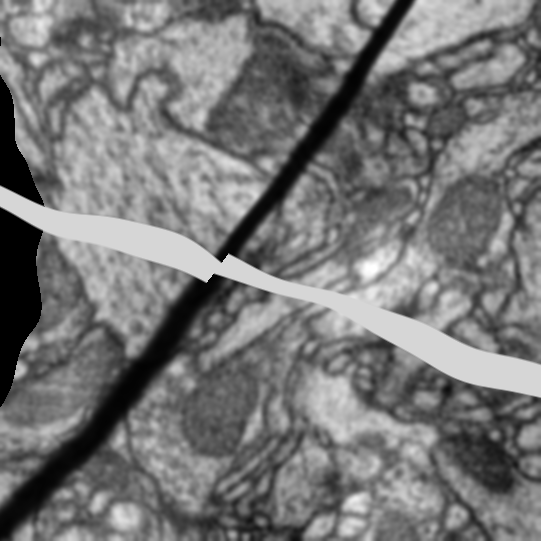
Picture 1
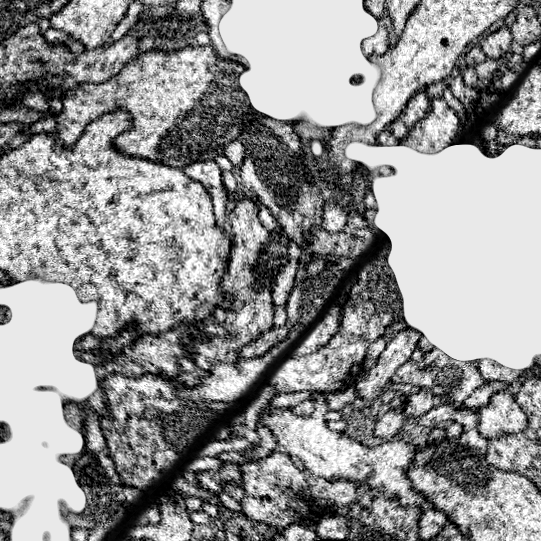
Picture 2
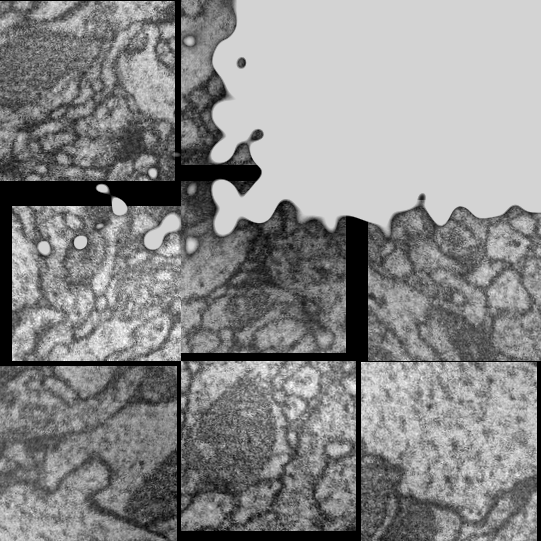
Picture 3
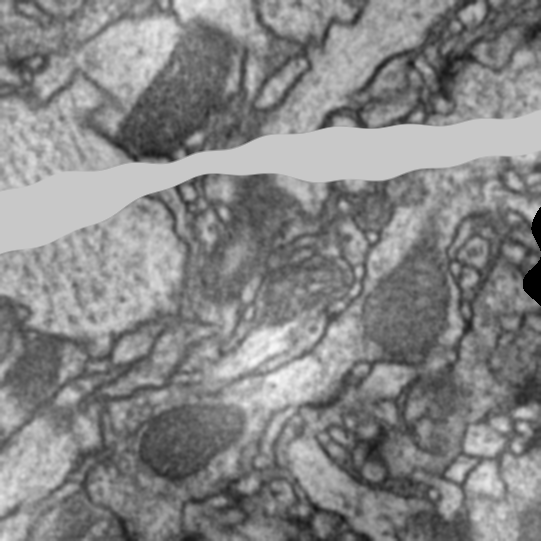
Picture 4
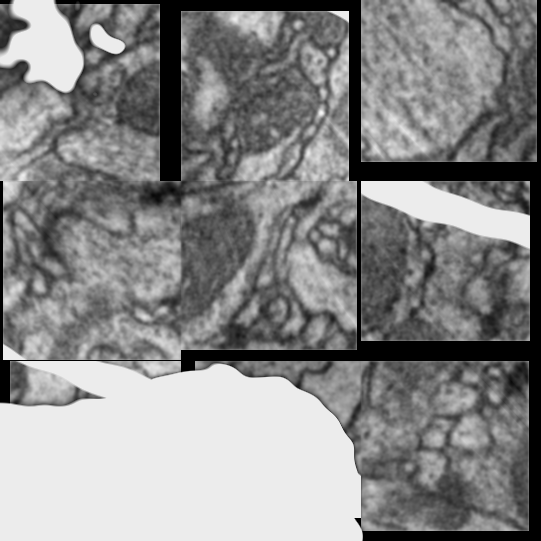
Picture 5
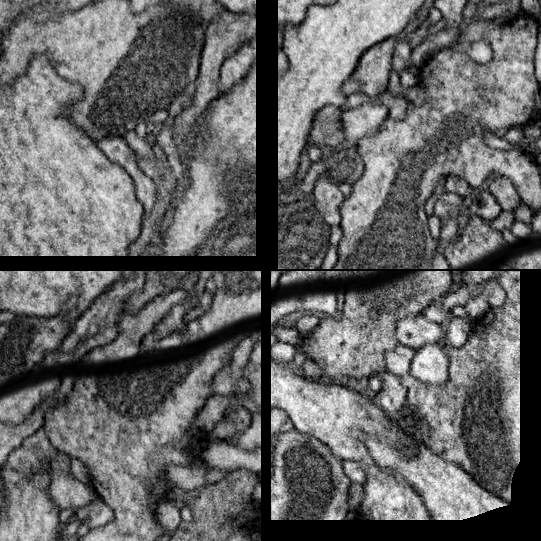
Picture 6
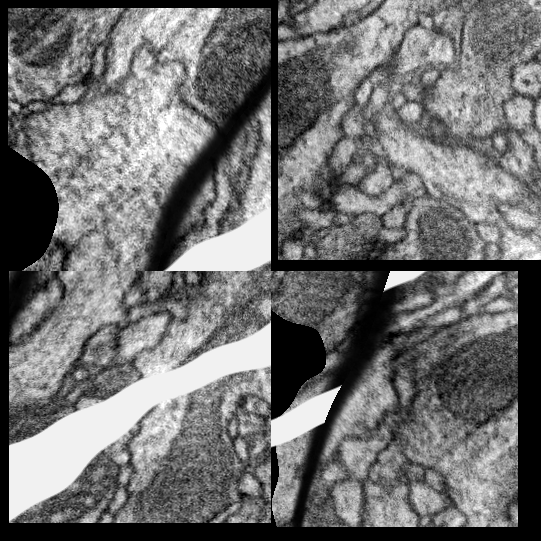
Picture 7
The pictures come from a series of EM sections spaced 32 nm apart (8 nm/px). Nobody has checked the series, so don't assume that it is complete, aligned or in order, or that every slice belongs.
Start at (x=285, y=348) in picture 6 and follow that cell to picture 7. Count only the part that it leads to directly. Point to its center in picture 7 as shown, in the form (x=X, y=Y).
(x=410, y=112)

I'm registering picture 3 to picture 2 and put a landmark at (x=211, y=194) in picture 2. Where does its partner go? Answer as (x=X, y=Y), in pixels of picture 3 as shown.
(x=17, y=215)

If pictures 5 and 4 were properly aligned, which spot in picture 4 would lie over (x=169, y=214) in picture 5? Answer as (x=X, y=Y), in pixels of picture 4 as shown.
(x=539, y=48)

